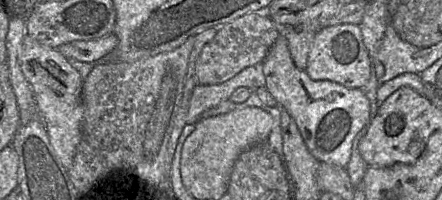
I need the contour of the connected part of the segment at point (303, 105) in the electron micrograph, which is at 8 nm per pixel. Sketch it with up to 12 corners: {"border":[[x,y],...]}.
{"border":[[281,34],[265,87],[319,162],[346,167],[372,119],[363,90],[312,80]]}

